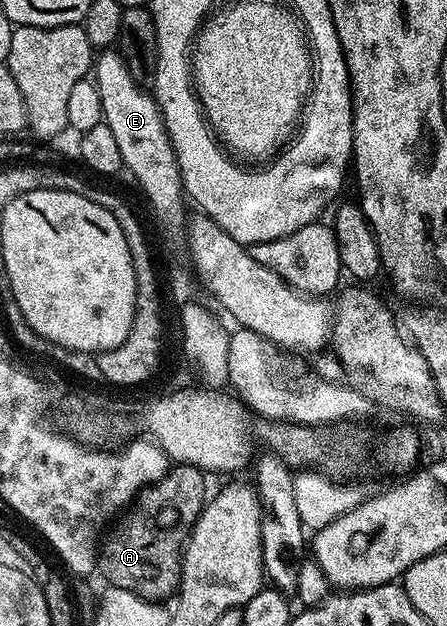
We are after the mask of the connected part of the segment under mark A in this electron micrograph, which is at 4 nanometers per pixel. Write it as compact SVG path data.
M174 464L163 478L144 487L105 535L98 552L97 573L102 573L110 586L124 588L149 602L162 604L165 598L173 599L182 579L184 543L208 501L206 478L195 466Z

